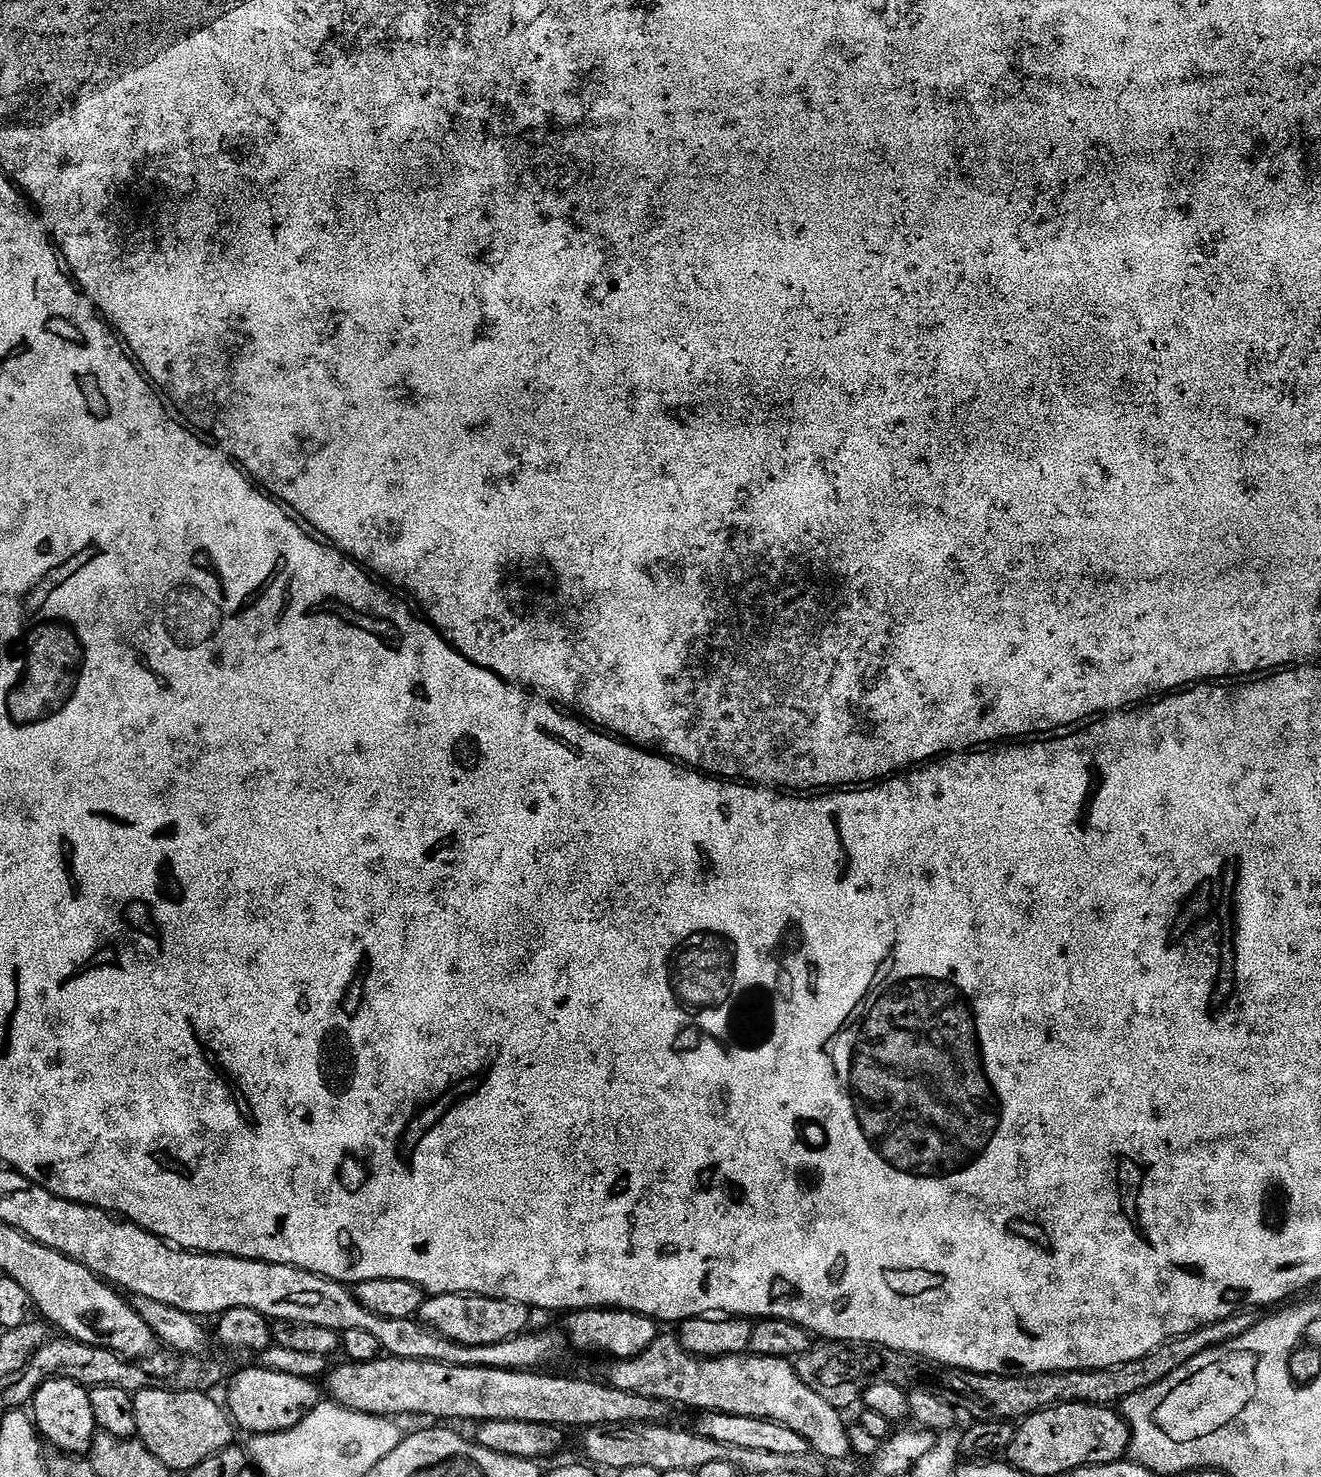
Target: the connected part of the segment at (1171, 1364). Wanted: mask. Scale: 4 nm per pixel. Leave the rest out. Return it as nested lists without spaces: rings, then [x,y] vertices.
[[[1241,1310],[1235,1316],[1219,1320],[1205,1328],[1199,1328],[1197,1332],[1182,1334],[1178,1338],[1162,1342],[1162,1346],[1150,1350],[1150,1354],[1142,1358],[1134,1358],[1134,1362],[1122,1362],[1118,1366],[1097,1368],[1095,1372],[1043,1372],[1033,1376],[1023,1374],[987,1376],[963,1370],[944,1370],[941,1371],[940,1381],[934,1384],[934,1388],[945,1400],[955,1402],[961,1409],[964,1407],[970,1415],[976,1416],[972,1418],[977,1421],[1019,1422],[1035,1412],[1052,1408],[1056,1404],[1116,1406],[1126,1398],[1130,1398],[1130,1394],[1138,1394],[1138,1390],[1146,1390],[1162,1382],[1162,1378],[1170,1378],[1170,1374],[1174,1374],[1178,1366],[1186,1366],[1190,1358],[1198,1358],[1198,1354],[1246,1334],[1246,1330],[1256,1325],[1257,1319],[1255,1311]]]

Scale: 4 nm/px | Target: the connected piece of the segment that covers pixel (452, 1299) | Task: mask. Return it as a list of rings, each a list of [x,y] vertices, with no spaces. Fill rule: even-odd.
[[[442,1294],[429,1295],[425,1299],[418,1319],[425,1328],[450,1342],[458,1342],[462,1346],[494,1346],[494,1342],[506,1342],[529,1331],[528,1319],[531,1316],[534,1316],[533,1309],[518,1302],[489,1296]]]

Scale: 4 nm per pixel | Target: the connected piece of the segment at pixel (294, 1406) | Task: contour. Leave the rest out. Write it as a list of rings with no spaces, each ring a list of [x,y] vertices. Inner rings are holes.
[[[253,1366],[244,1368],[227,1385],[228,1404],[227,1411],[230,1413],[233,1425],[252,1436],[265,1436],[275,1432],[285,1432],[302,1418],[309,1416],[322,1402],[322,1396],[316,1389],[316,1380],[307,1380],[294,1374],[278,1373],[269,1368]]]

